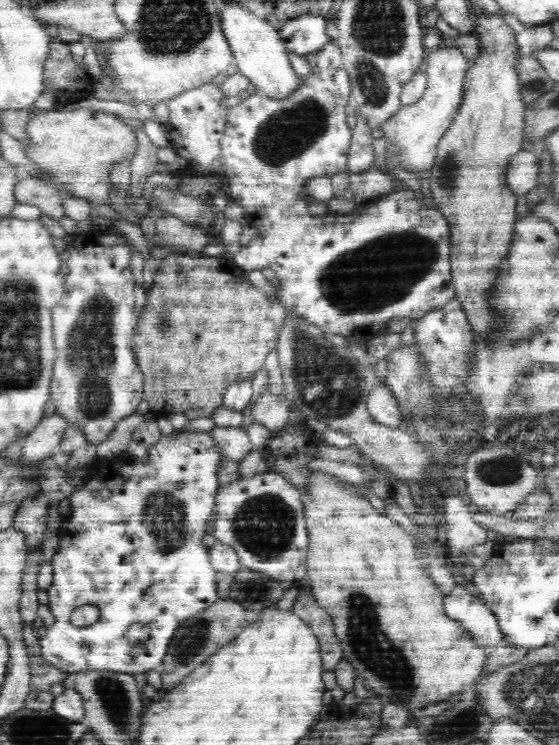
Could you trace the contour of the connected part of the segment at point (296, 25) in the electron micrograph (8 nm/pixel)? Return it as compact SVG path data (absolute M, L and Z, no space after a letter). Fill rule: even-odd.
M304 14L291 19L278 30L290 54L309 57L329 45L331 38L327 34L326 25L327 21L323 17Z

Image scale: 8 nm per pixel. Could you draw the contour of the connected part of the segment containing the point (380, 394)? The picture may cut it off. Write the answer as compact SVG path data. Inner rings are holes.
M375 386L369 391L366 408L376 422L394 428L402 424L398 401L386 386Z

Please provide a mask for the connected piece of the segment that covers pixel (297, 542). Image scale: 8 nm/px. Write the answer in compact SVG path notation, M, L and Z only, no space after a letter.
M276 471L229 482L218 490L216 524L211 533L217 541L234 548L244 568L266 572L278 580L304 578L310 538L302 497L301 490Z

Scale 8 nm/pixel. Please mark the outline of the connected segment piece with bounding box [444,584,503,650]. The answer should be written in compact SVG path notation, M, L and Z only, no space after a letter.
M455 585L449 595L444 596L444 610L449 619L458 621L471 635L473 643L488 650L502 642L498 619L484 600L476 598L464 586Z

